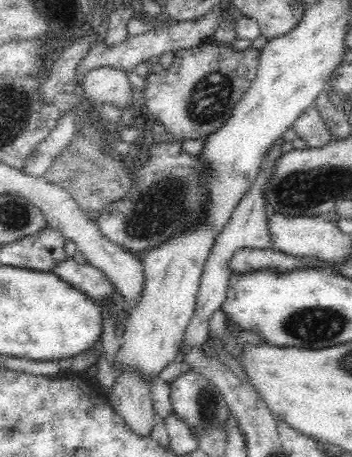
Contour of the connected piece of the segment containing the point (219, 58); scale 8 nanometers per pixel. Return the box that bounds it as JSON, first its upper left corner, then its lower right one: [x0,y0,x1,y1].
[143,43,260,140]

